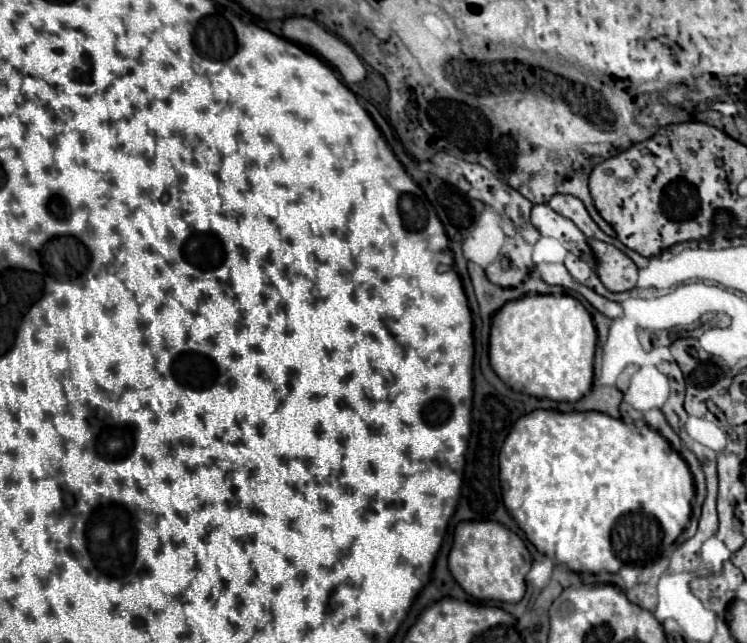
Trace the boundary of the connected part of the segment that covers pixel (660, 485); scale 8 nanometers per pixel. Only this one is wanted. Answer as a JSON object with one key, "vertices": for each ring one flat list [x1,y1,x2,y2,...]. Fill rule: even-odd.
{"vertices":[[537,409,529,415,523,415,511,429,509,437,505,439,501,453,499,453,499,481,503,489,503,503,507,511,513,515,521,531,527,535,527,539,537,547,539,553,547,555,555,563,567,565,575,573,617,573,621,567,645,567,647,563,653,563,667,555,673,549,675,539,679,533,685,529,689,517,691,517,691,501,695,497,695,487,693,487,693,475,683,461,683,457,669,445,669,441,659,435,655,429,649,429,643,425,639,429,637,425,629,425,621,419,613,419,605,413,597,411,587,411,587,413,555,413,555,411,545,411]]}

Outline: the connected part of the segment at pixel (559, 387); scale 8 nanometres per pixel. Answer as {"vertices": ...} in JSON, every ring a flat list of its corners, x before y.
{"vertices":[[525,295,523,299,503,305,491,323,489,359,499,379,513,391,551,401,579,401,593,383,593,357,595,357,597,331,587,309,569,295]]}

